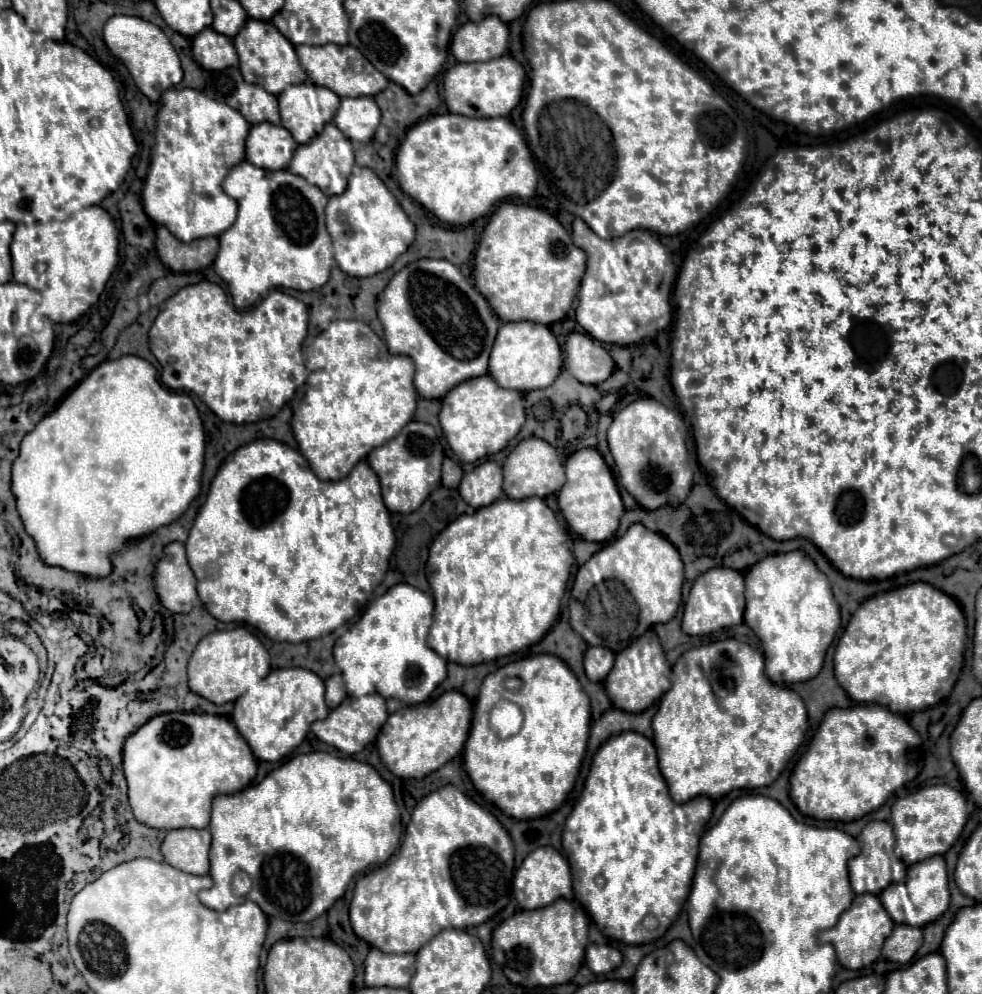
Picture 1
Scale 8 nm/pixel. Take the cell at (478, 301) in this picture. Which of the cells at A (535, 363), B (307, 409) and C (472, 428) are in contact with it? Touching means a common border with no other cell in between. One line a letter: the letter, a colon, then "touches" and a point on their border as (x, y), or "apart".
A: touches (489, 356)
B: touches (411, 360)
C: touches (462, 382)

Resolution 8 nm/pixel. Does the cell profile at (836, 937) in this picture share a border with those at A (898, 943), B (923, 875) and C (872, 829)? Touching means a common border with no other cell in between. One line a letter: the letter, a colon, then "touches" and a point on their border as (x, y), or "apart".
A: touches (884, 940)
B: touches (886, 910)
C: touches (867, 893)

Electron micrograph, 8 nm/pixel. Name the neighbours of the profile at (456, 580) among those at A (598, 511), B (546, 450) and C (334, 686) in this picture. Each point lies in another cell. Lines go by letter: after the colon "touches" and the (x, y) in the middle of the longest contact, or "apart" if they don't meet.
A: touches (565, 524)
B: touches (523, 498)
C: apart

